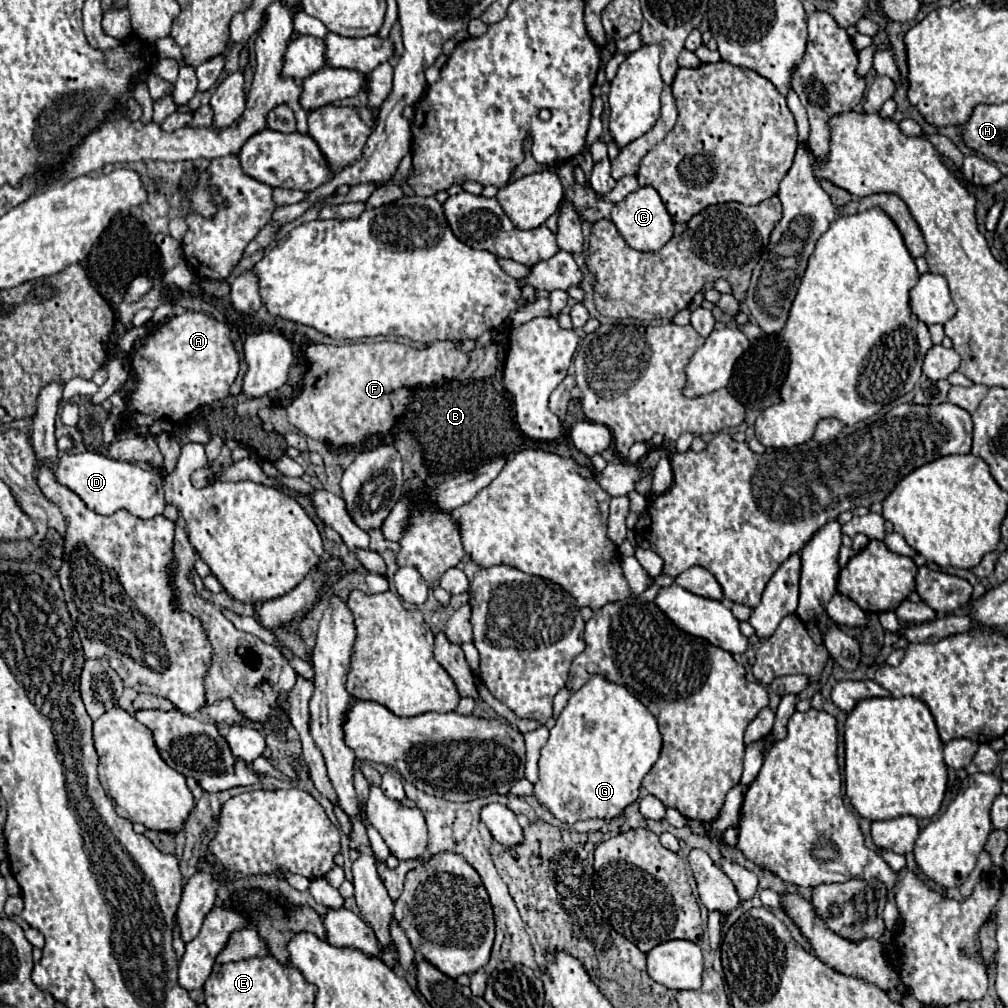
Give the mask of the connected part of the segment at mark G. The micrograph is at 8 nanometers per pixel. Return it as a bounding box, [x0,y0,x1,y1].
[534,674,662,822]

